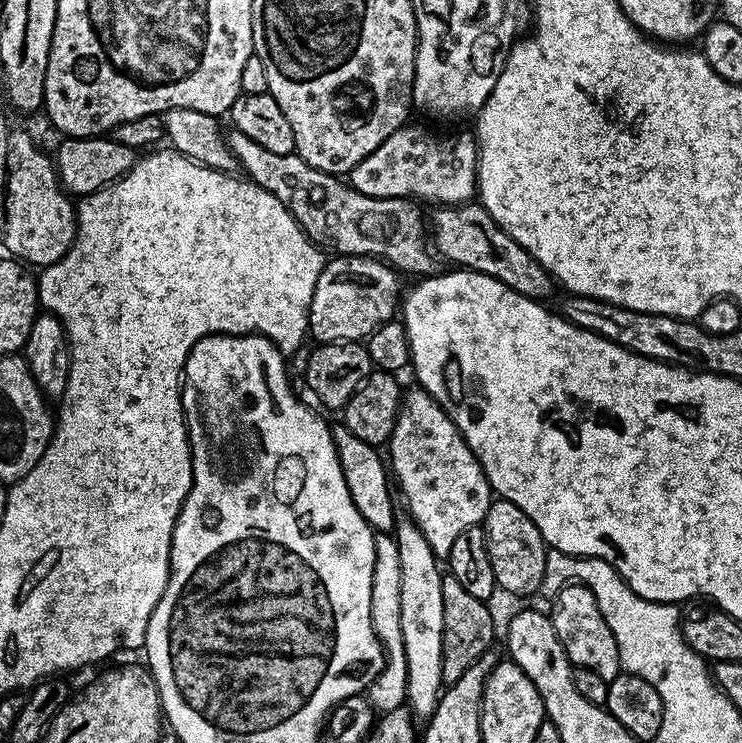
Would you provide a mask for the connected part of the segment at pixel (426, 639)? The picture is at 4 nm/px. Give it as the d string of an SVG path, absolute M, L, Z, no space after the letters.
M397 523L394 539L400 560L401 582L401 630L405 644L406 666L408 667L407 703L413 713L421 712L424 718L432 715L440 701L444 675L444 599L442 586L445 577L440 576L436 556L428 545L429 537L415 523Z

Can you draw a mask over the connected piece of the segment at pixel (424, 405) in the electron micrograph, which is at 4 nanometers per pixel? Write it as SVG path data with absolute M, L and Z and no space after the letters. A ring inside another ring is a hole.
M412 386L409 392L407 389L403 393L400 417L396 419L392 437L388 439L386 456L390 461L390 472L395 483L396 480L400 483L400 492L408 499L408 508L413 516L411 519L422 526L425 533L440 532L444 528L448 538L455 538L460 532L477 527L493 506L492 488L488 485L482 466L476 461L468 443L464 441L464 435L454 426L444 407L422 387Z

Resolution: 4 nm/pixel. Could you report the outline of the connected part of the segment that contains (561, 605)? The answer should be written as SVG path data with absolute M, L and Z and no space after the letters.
M572 582L555 593L554 600L556 605L550 608L552 625L566 650L570 663L576 668L594 670L594 674L599 674L606 681L619 676L622 669L618 642L610 626L606 626L606 618L602 618L592 591L582 583Z

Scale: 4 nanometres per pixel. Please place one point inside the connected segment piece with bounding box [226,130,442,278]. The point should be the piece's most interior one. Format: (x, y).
(333, 215)

